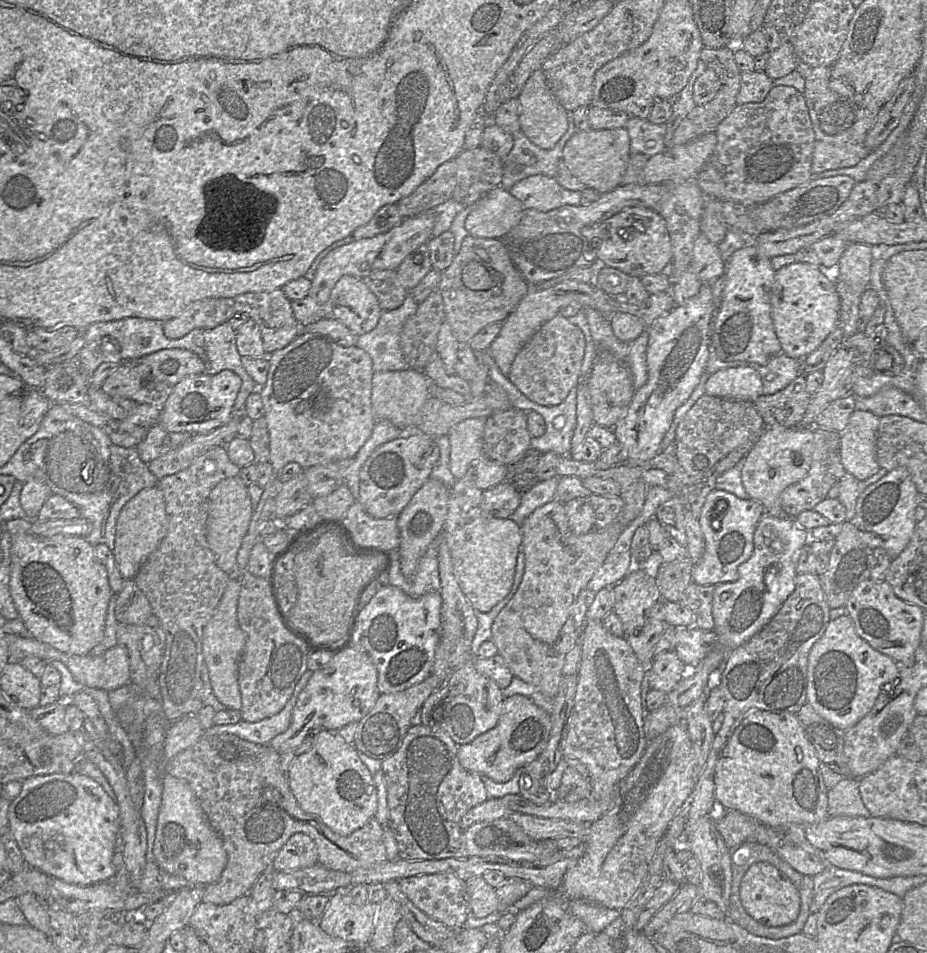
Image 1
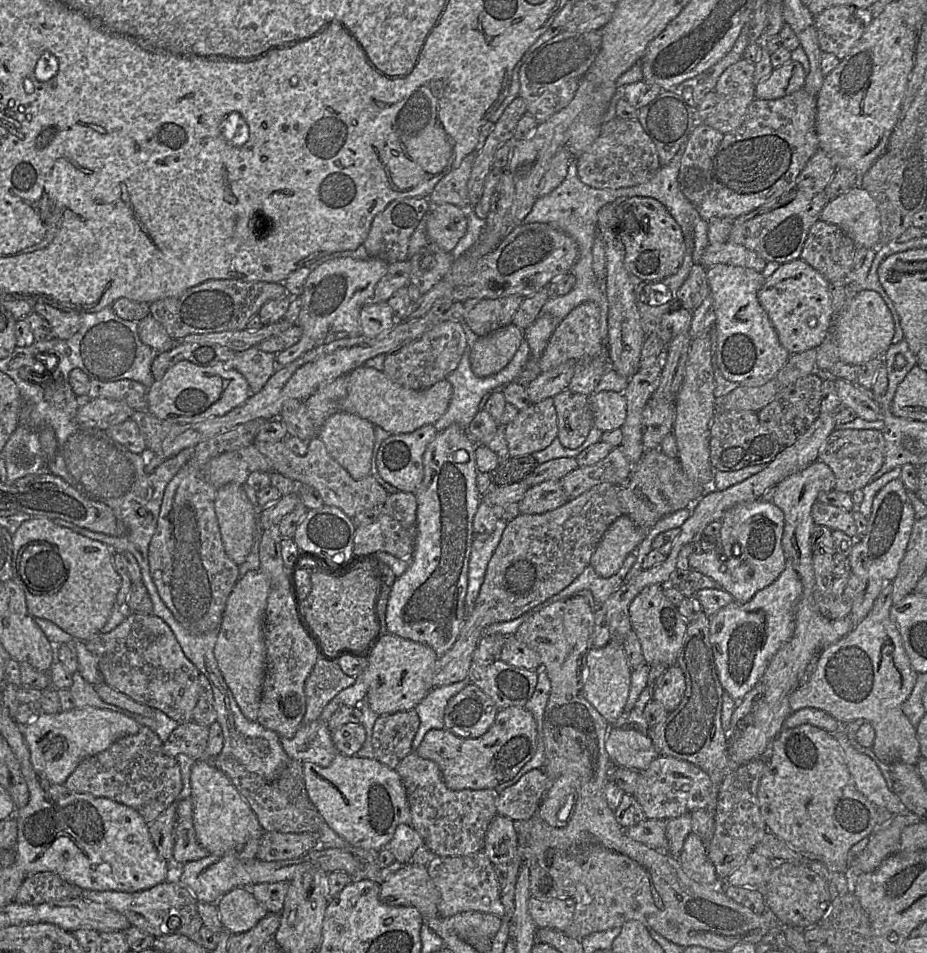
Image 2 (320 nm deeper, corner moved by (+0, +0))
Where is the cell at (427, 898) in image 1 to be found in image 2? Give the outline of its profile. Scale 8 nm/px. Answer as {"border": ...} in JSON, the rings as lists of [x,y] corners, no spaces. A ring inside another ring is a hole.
{"border":[[[484,851],[468,856],[434,856],[426,868],[439,891],[439,917],[446,918],[466,911],[478,911],[504,917],[506,911],[501,901],[501,886],[495,866]]]}

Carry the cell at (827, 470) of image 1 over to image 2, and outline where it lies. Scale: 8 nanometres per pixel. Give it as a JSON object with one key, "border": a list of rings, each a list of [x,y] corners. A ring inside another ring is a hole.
{"border":[[[834,429],[818,455],[818,461],[827,465],[835,476],[835,491],[853,493],[872,482],[872,477],[883,465],[885,440],[880,430]]]}

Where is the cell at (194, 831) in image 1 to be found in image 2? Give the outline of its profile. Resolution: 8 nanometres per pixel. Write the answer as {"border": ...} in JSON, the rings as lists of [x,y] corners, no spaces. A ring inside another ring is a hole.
{"border":[[[199,759],[192,766],[190,799],[197,841],[210,855],[237,852],[250,839],[261,838],[264,832],[249,804],[211,760]]]}

